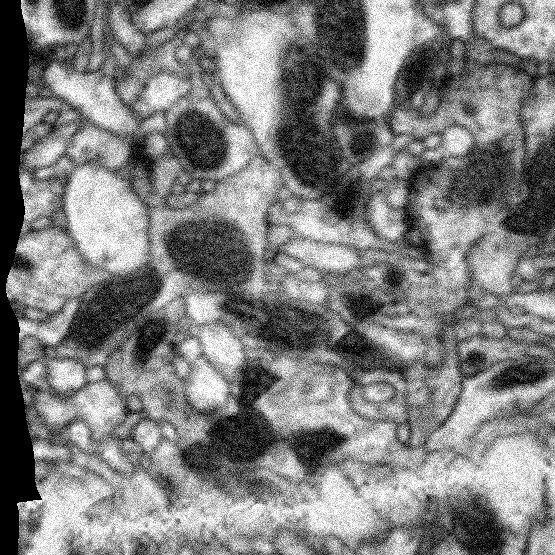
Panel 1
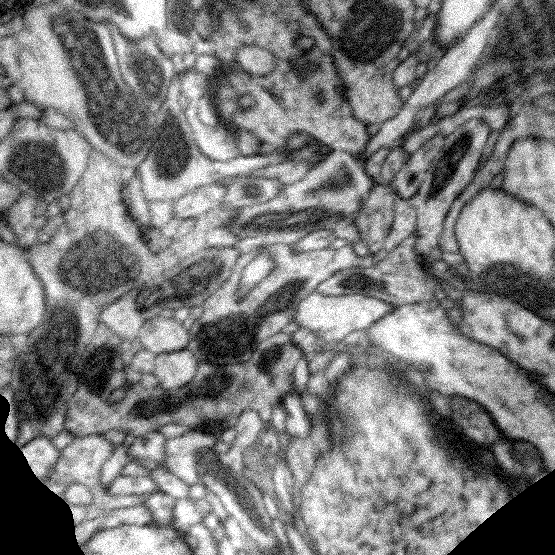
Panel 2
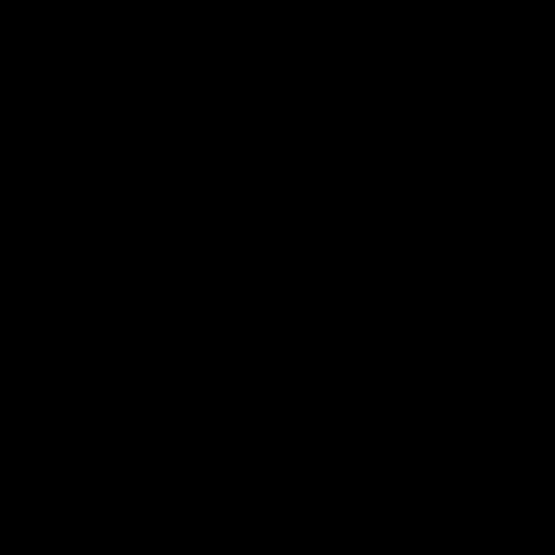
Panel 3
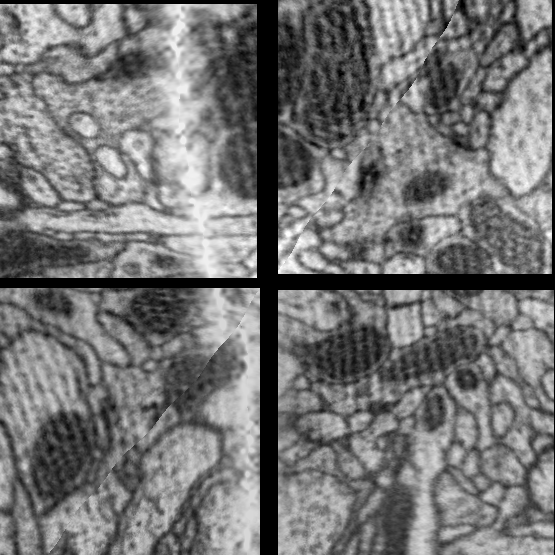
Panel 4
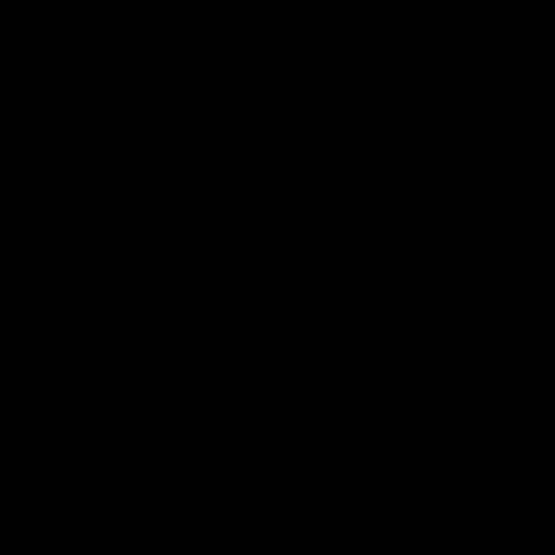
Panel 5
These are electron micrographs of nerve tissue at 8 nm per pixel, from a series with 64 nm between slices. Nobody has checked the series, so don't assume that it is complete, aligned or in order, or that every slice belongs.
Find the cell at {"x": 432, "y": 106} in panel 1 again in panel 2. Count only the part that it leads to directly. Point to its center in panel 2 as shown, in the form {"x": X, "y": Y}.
{"x": 202, "y": 24}

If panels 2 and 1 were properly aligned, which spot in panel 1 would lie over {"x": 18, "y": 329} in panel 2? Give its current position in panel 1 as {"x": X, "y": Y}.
{"x": 106, "y": 263}

